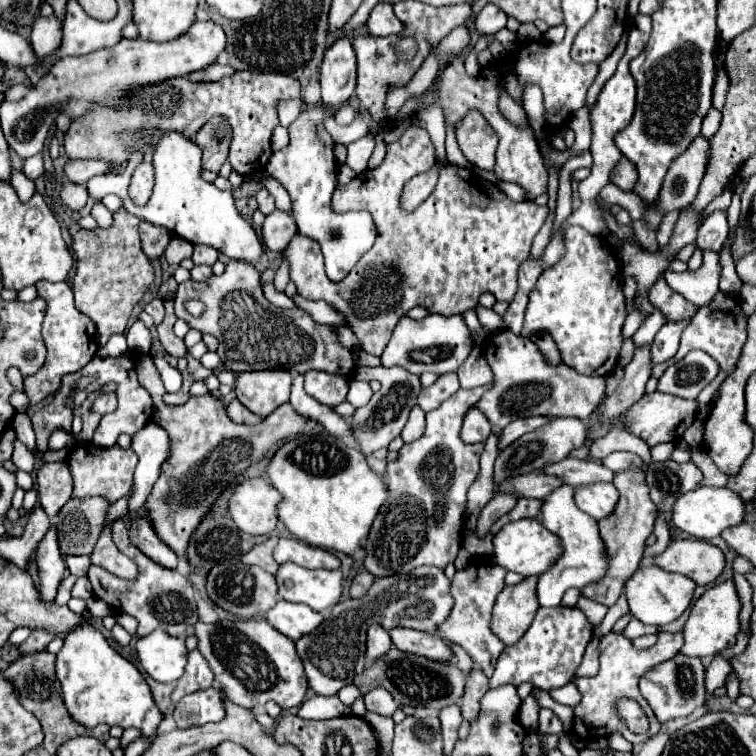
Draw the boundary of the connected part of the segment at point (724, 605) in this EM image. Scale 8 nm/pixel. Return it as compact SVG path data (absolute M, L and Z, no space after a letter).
M724 580L712 588L708 588L692 606L690 616L684 624L684 646L682 654L686 656L716 656L720 650L734 646L736 634L740 632L740 610L742 602L736 590L734 580Z

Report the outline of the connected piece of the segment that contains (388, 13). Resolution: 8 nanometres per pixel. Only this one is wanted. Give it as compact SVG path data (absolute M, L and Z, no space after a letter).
M378 2L374 6L374 10L370 12L370 18L366 22L368 32L374 36L390 36L390 34L398 34L402 32L404 24L396 18L396 14L392 12L392 6L386 2Z

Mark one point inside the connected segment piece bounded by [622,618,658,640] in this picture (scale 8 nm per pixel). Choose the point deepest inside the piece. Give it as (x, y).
(635, 628)

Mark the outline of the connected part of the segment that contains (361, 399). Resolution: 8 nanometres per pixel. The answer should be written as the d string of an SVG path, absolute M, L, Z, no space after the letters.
M352 380L350 392L348 392L348 402L358 408L358 406L364 406L370 398L372 398L370 384L368 382L362 382L362 380Z

